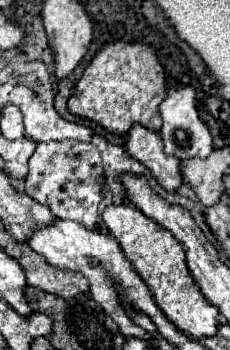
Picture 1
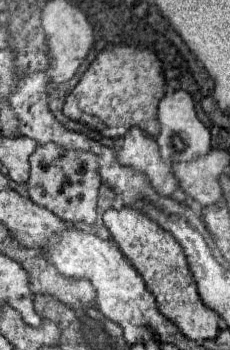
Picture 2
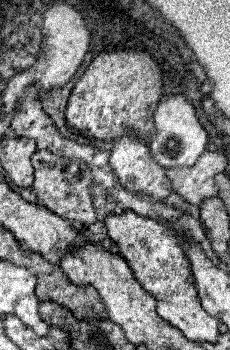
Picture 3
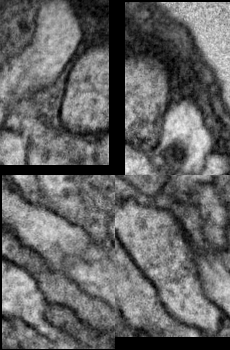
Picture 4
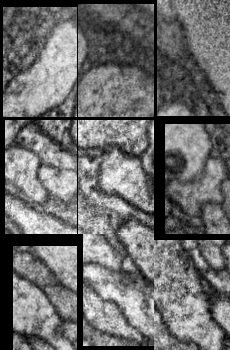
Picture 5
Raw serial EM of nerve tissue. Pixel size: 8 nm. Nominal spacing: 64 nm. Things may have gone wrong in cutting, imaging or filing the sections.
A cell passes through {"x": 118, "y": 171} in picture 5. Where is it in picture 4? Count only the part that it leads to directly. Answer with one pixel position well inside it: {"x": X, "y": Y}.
{"x": 134, "y": 168}

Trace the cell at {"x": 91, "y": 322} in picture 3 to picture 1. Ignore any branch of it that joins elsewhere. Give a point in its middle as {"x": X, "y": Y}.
{"x": 87, "y": 340}

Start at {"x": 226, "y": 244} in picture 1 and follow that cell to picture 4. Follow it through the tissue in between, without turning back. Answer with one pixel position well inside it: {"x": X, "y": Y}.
{"x": 215, "y": 215}

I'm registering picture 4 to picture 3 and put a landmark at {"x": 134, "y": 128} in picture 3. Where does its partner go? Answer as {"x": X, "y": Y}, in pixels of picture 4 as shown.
{"x": 143, "y": 130}

